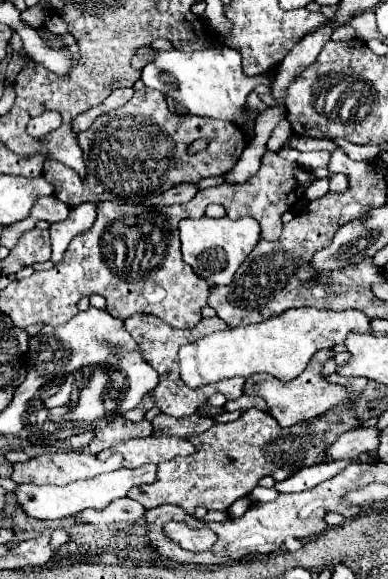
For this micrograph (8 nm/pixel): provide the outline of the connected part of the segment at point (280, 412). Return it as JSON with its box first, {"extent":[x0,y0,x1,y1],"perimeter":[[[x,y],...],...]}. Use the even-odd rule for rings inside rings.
{"extent":[243,351,349,427],"perimeter":[[[317,351],[317,355],[313,355],[313,359],[309,361],[309,367],[305,367],[305,371],[301,375],[297,375],[295,379],[285,381],[285,383],[281,383],[281,379],[273,379],[273,375],[253,375],[247,379],[243,391],[247,395],[263,397],[269,405],[271,415],[277,419],[277,423],[281,427],[291,427],[295,423],[315,419],[315,417],[327,413],[329,409],[333,409],[335,405],[339,405],[339,401],[349,399],[347,387],[329,383],[327,377],[323,375],[323,365],[333,357],[335,357],[333,351]]]}

